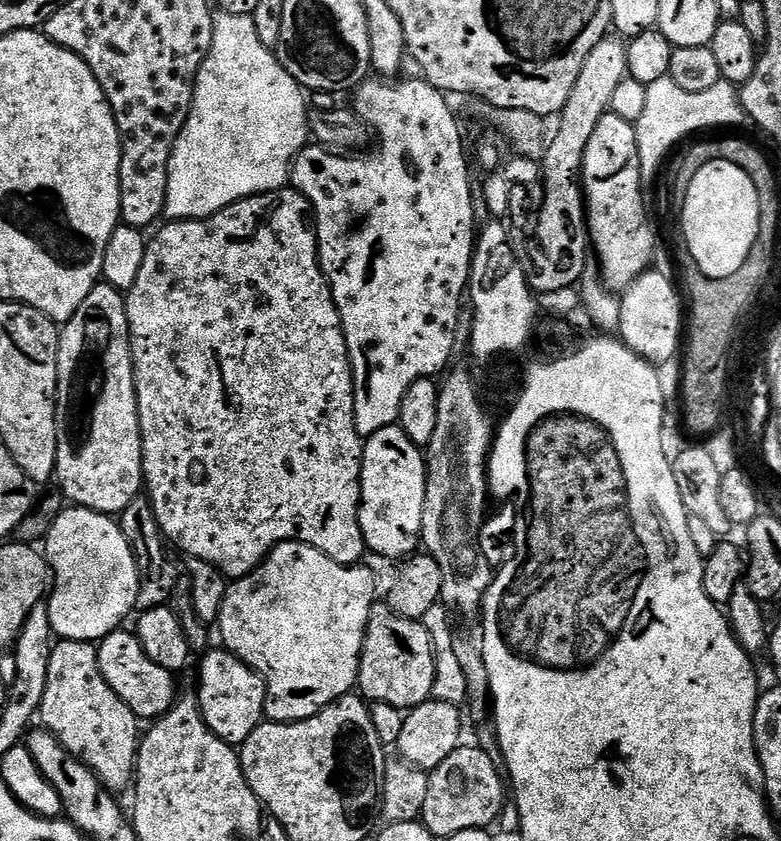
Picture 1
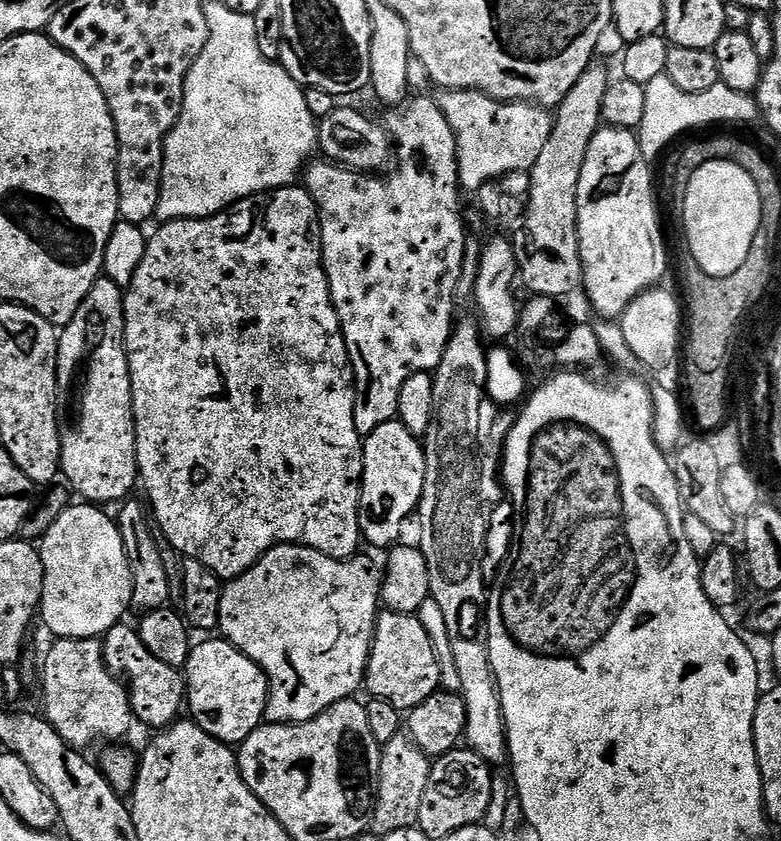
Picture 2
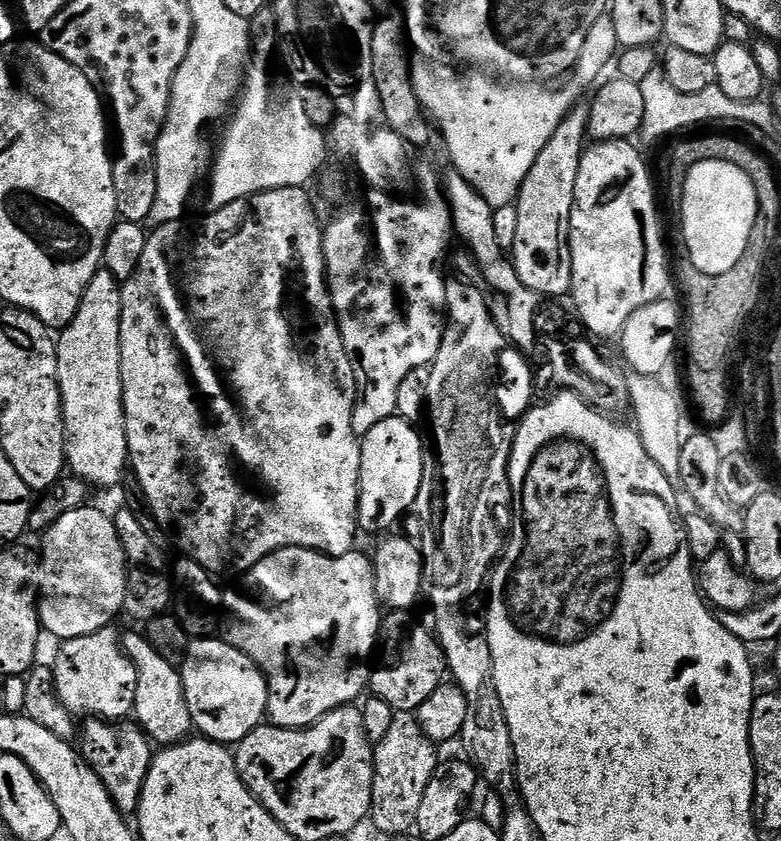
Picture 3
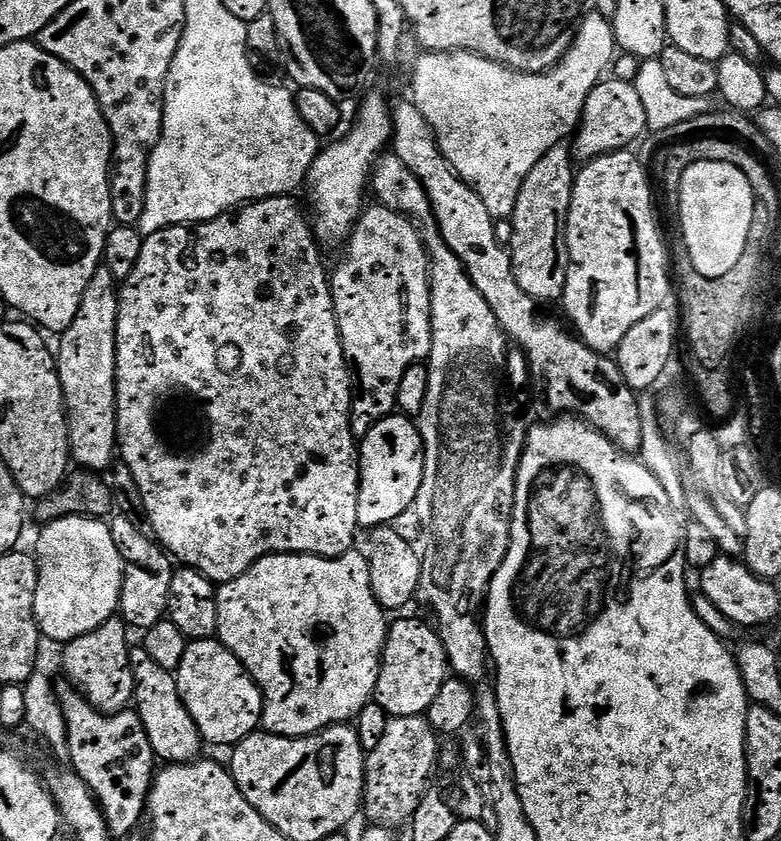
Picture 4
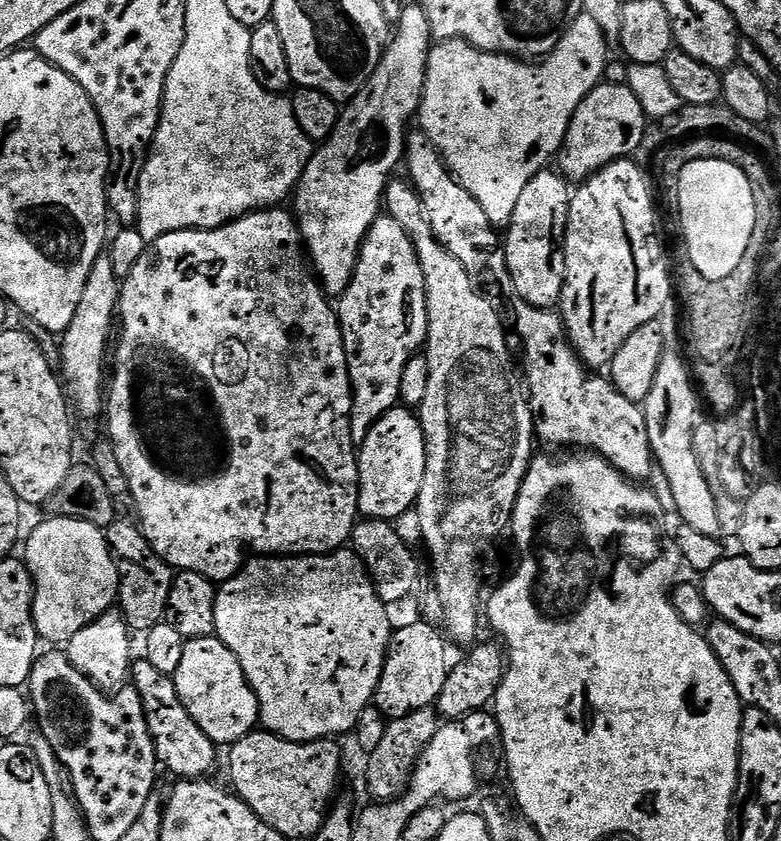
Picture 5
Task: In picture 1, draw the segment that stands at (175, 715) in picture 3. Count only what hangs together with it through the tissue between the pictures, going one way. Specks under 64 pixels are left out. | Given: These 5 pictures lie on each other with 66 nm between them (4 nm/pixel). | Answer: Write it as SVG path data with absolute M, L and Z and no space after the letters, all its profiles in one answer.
M117 630L99 641L96 657L100 673L106 678L110 690L114 690L114 694L118 694L118 698L130 706L137 721L155 722L165 716L178 699L177 677L149 658L146 650L142 650L135 631L124 631Z

